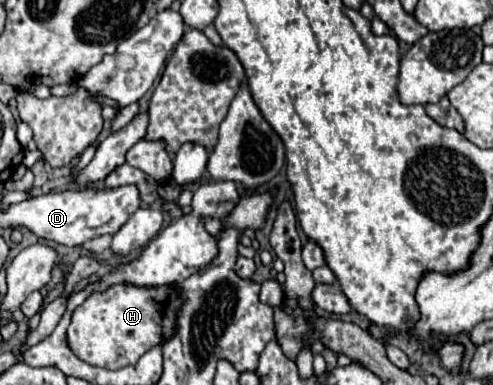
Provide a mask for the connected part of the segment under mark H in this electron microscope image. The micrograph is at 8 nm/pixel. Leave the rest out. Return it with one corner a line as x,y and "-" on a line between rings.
116,285
102,293
92,293
72,313
68,327
70,349
86,363
106,369
122,369
134,365
148,349
164,343
176,323
180,309
178,291
174,287
134,287

